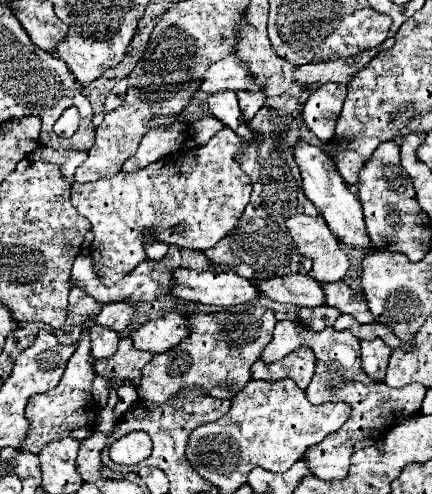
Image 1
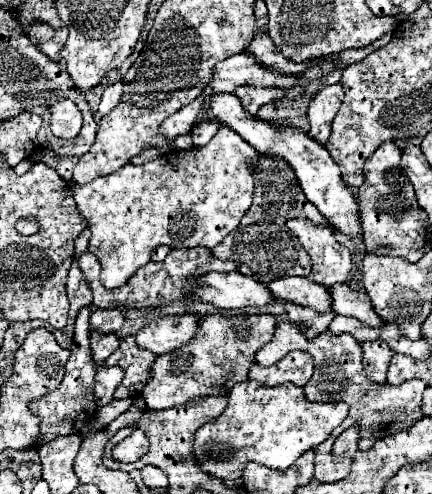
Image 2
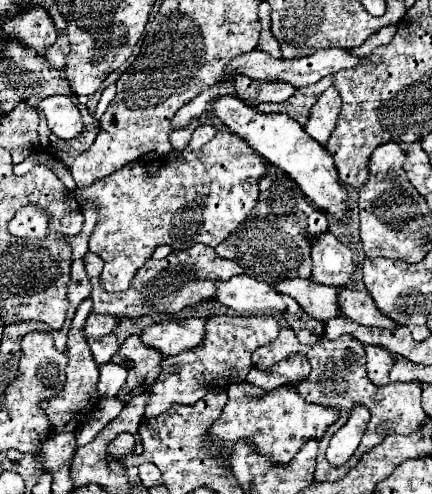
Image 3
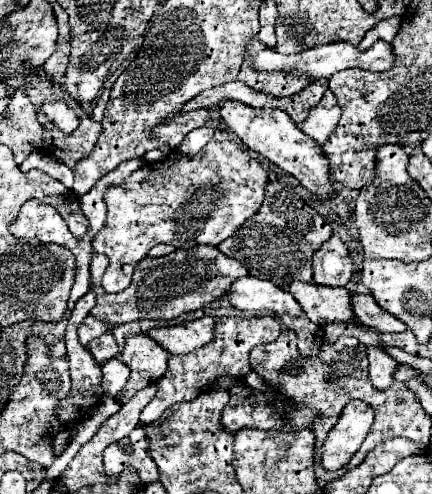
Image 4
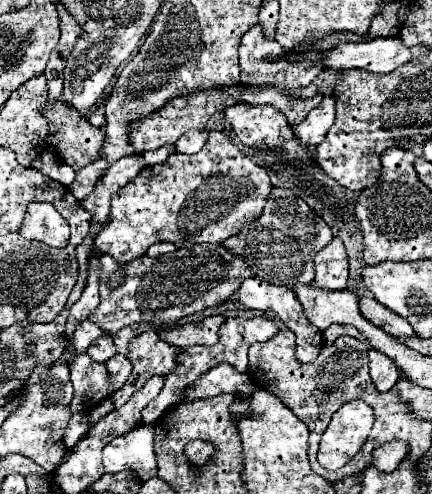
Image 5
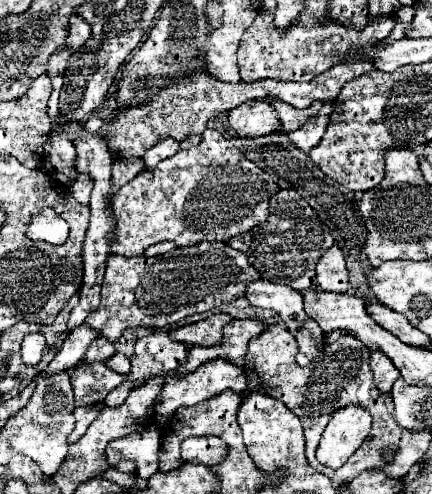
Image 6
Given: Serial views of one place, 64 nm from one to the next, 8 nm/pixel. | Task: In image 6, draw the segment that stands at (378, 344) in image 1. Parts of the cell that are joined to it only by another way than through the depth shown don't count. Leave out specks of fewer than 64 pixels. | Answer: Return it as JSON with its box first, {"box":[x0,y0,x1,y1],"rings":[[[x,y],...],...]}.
{"box":[370,352,400,392],"rings":[[[372,352],[370,356],[370,368],[374,372],[374,382],[380,392],[390,392],[396,378],[400,378],[400,372],[392,364],[392,360],[382,352]]]}

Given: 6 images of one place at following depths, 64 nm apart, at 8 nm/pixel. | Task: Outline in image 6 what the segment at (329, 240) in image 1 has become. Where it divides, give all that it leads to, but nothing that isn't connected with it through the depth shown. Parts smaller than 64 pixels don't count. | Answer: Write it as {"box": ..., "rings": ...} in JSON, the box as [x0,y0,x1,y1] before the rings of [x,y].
{"box":[316,244,348,294],"rings":[[[336,244],[318,260],[316,274],[318,274],[318,286],[322,290],[338,294],[344,294],[348,290],[348,272],[344,256]]]}

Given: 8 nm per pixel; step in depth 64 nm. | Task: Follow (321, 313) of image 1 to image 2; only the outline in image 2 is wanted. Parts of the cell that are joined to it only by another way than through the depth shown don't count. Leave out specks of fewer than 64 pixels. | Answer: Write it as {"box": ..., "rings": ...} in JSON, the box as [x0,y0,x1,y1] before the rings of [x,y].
{"box":[282,302,336,340],"rings":[[[282,302],[282,304],[284,304],[284,310],[286,310],[286,316],[288,316],[288,322],[294,324],[296,328],[300,328],[300,332],[308,340],[322,334],[328,328],[328,324],[332,322],[332,318],[336,316],[334,312],[318,314],[318,312],[312,312],[310,308],[302,308],[294,302]]]}

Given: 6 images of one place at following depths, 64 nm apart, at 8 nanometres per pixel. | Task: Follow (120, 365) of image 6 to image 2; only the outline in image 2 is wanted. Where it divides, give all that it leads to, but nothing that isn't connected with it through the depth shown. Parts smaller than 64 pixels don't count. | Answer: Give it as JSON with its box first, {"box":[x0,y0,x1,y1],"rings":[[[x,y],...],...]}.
{"box":[94,366,124,406],"rings":[[[98,366],[96,374],[96,386],[94,386],[94,396],[98,398],[98,406],[108,404],[114,398],[114,390],[124,378],[124,370],[118,366]]]}

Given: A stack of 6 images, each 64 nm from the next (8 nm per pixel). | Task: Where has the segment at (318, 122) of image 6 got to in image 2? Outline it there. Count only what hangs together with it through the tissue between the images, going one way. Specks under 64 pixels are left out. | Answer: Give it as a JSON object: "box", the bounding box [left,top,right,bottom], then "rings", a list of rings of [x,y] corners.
{"box":[308,84,344,144],"rings":[[[340,84],[324,86],[308,106],[308,120],[310,120],[310,136],[320,144],[326,144],[332,132],[332,120],[338,114],[342,104],[344,90]]]}

